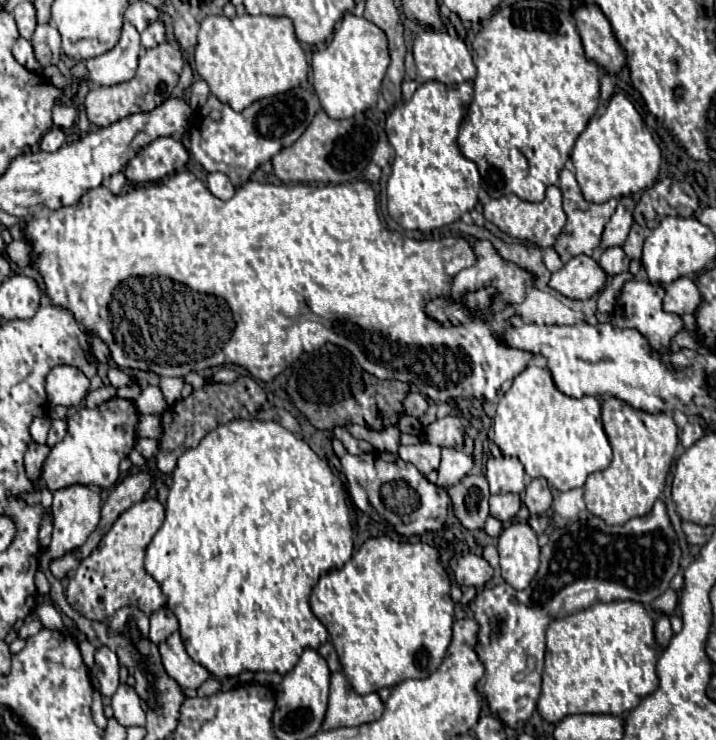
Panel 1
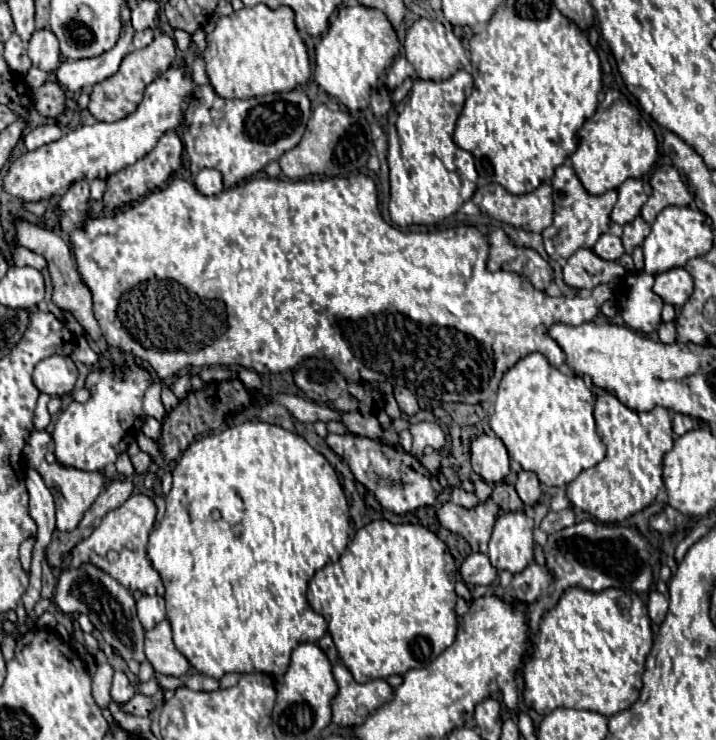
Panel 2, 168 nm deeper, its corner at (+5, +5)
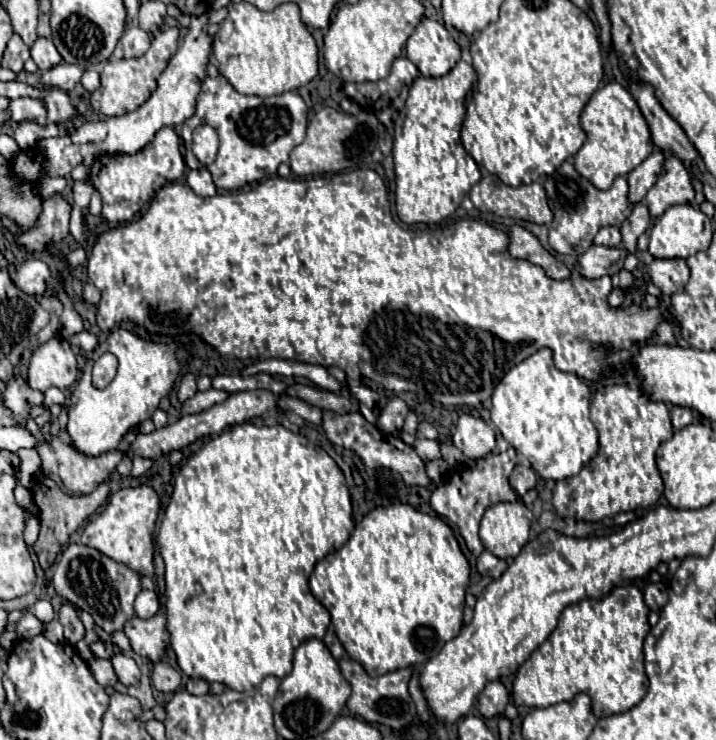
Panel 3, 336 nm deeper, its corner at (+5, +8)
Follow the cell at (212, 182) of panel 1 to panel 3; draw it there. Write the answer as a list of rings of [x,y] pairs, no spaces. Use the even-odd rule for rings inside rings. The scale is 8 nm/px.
[[[198,168],[198,170],[190,170],[188,172],[188,186],[198,194],[198,196],[214,196],[218,194],[216,186],[214,186],[214,180],[210,176],[210,172],[206,168]]]

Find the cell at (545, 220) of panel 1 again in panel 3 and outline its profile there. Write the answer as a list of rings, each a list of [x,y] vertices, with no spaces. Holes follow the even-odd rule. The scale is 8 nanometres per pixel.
[[[486,174],[476,186],[472,186],[470,200],[482,212],[494,212],[498,216],[526,220],[526,222],[534,222],[534,224],[550,224],[552,222],[552,210],[548,208],[548,198],[546,198],[544,186],[538,182],[512,188],[512,186],[506,186],[504,182],[500,182],[500,178],[496,178],[494,174]]]

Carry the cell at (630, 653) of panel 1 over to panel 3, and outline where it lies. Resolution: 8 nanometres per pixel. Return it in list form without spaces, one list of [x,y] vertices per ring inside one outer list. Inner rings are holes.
[[[632,584],[614,586],[602,598],[586,598],[586,600],[566,606],[562,610],[556,630],[518,668],[514,676],[514,688],[512,688],[514,702],[524,704],[528,708],[548,708],[560,702],[568,702],[576,694],[584,692],[592,700],[596,718],[628,712],[632,706],[636,706],[644,698],[648,690],[648,678],[644,672],[644,652],[642,652],[642,644],[648,632],[650,632],[650,624],[648,624],[648,608],[644,604],[644,596]]]

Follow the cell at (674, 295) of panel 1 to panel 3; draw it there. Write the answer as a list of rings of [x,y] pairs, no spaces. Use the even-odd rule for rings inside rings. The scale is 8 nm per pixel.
[[[672,258],[672,260],[654,260],[648,266],[648,274],[652,284],[656,284],[662,294],[678,294],[684,290],[690,278],[690,270],[686,266],[686,260]]]

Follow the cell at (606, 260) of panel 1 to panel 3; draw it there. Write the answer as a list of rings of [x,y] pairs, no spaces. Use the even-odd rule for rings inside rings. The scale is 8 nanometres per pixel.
[[[606,226],[606,228],[602,228],[602,230],[596,234],[594,244],[598,244],[598,246],[608,246],[608,248],[620,248],[620,246],[622,246],[620,230],[618,230],[616,226]]]

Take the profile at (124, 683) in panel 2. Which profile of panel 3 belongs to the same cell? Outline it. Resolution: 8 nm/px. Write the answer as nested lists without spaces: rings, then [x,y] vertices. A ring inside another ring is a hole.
[[[122,652],[114,654],[114,656],[112,656],[112,666],[114,666],[114,672],[116,672],[118,680],[120,680],[124,686],[138,684],[138,680],[140,680],[140,670],[138,670],[136,662],[134,662],[130,656],[126,656],[126,654],[122,654]]]

